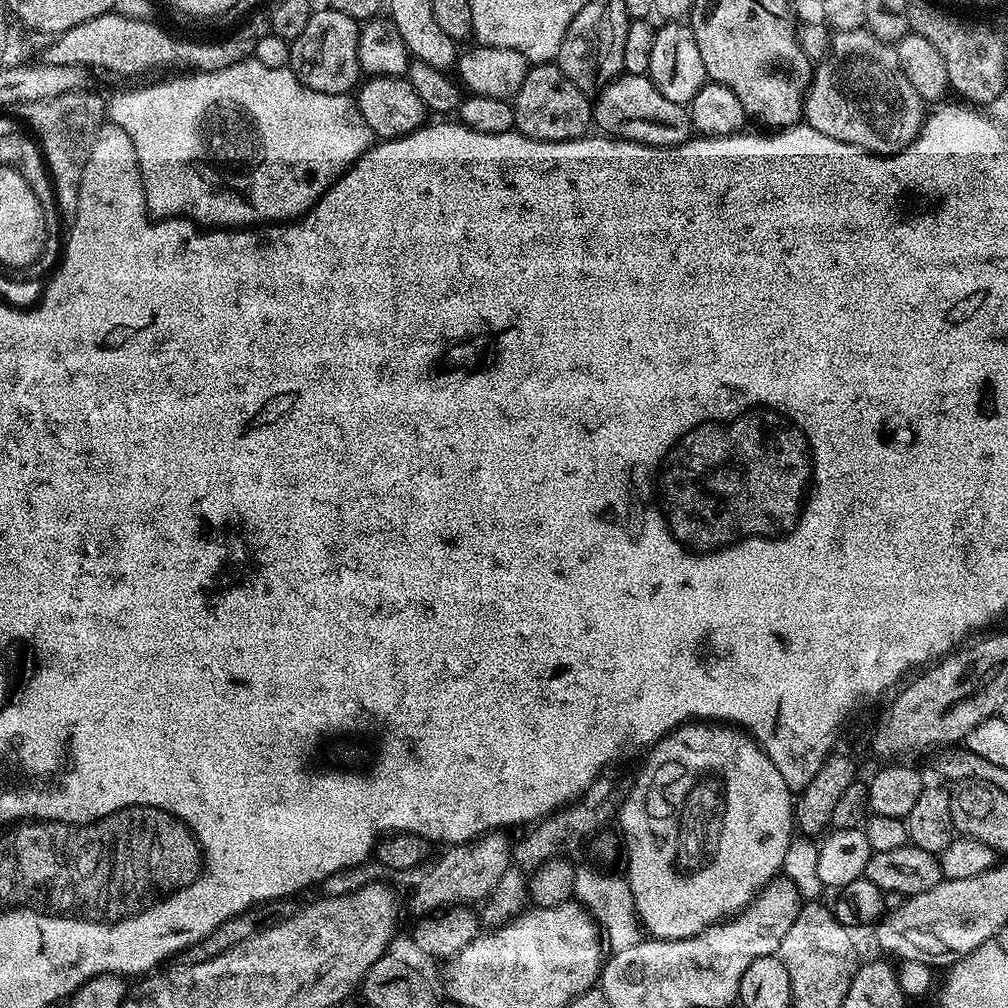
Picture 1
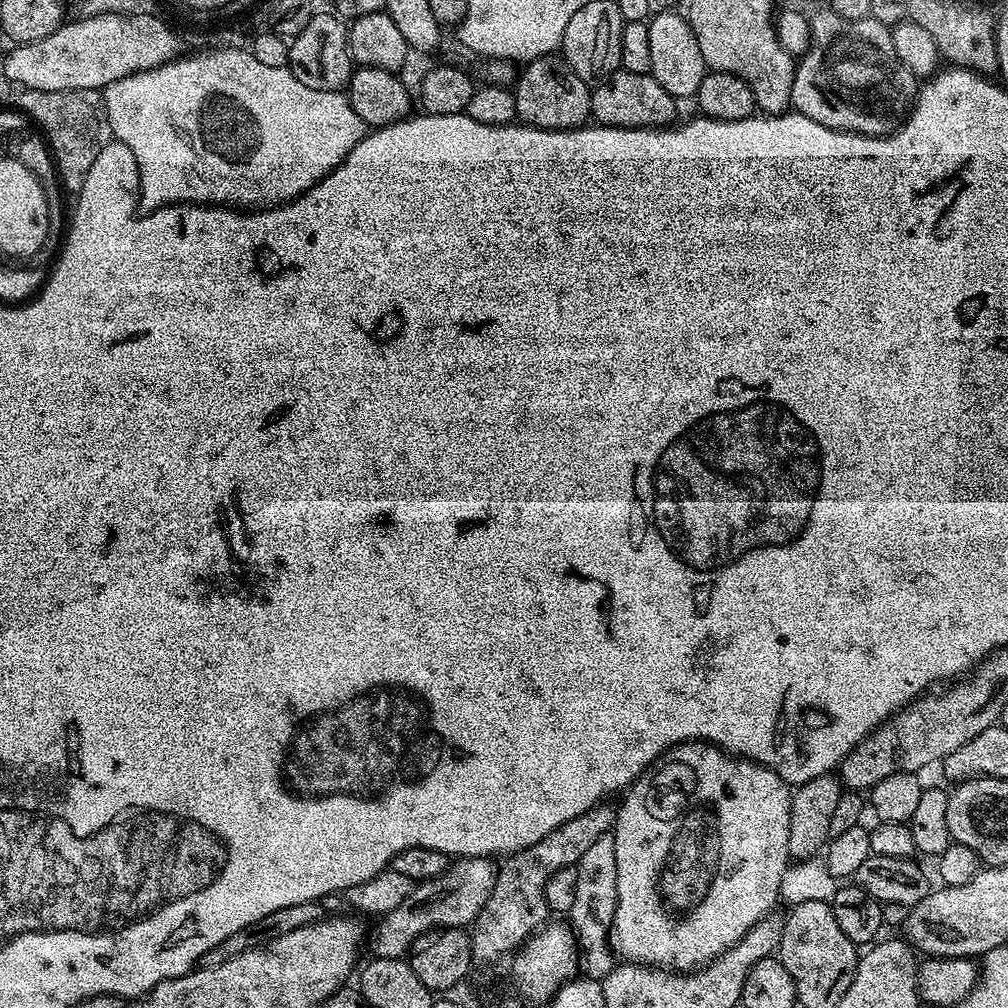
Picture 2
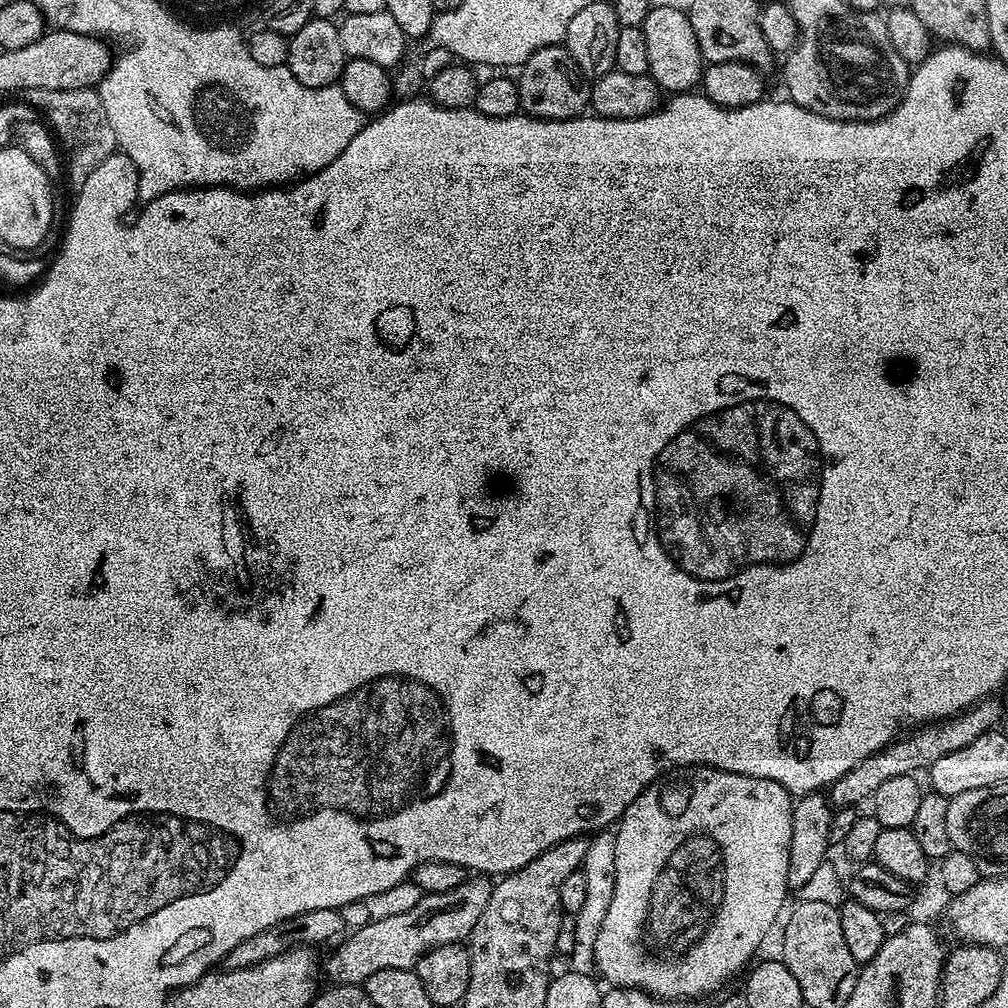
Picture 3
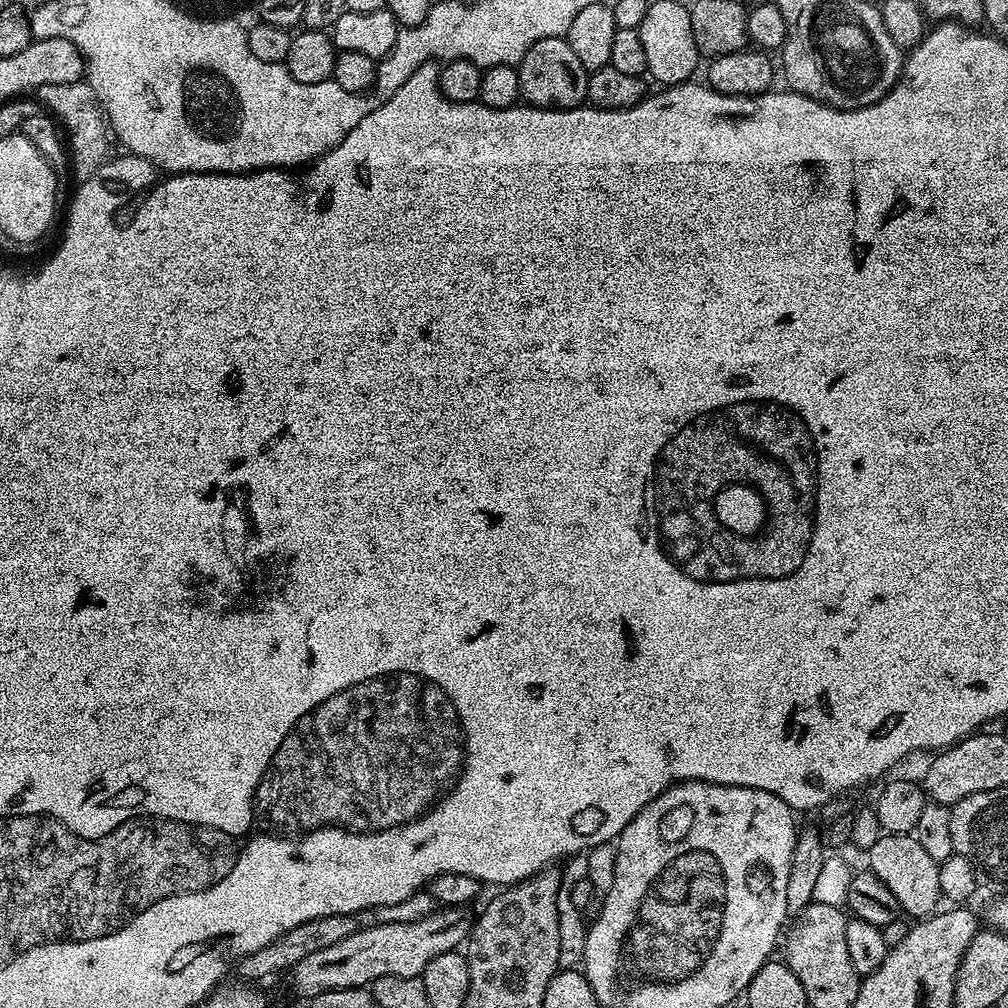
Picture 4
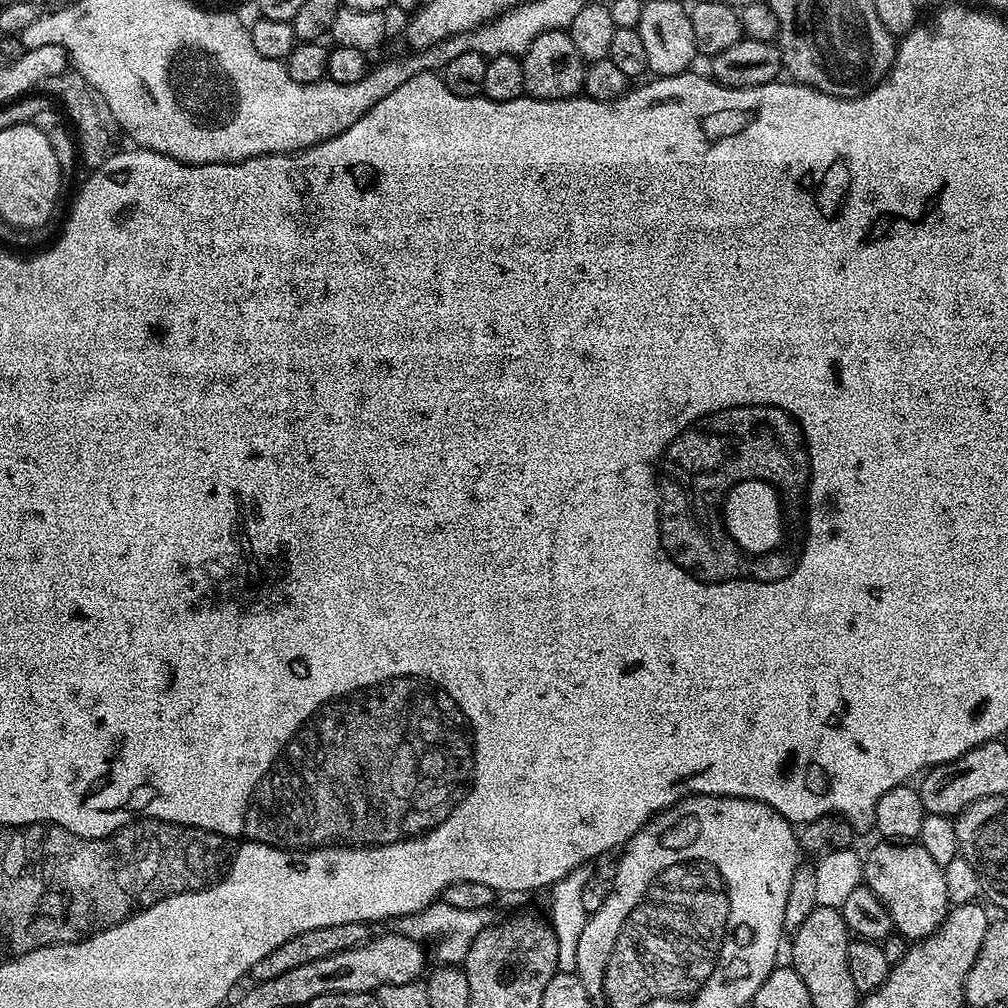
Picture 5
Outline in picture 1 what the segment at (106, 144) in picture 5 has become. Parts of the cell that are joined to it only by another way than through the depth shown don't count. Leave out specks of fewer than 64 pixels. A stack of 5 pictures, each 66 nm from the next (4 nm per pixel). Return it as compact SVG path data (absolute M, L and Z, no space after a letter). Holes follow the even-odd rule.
M65 90L57 96L47 96L37 100L23 100L12 105L11 115L17 121L25 120L29 124L31 135L44 153L44 160L48 163L48 174L52 178L52 185L56 191L56 207L60 210L61 217L71 218L78 210L78 194L82 174L86 174L86 162L90 162L90 150L94 150L94 142L100 136L100 129L106 124L106 100L96 92L71 92Z

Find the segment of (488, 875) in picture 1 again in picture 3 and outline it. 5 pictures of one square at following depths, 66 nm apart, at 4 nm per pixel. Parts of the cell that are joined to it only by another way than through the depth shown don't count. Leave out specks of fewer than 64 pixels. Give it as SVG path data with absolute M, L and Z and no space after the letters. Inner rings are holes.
M476 874L465 879L464 883L454 886L454 890L424 894L413 908L401 908L389 911L387 914L377 915L380 916L377 920L362 925L357 932L350 933L351 931L349 931L335 945L337 948L329 954L328 961L326 959L323 961L323 975L329 976L329 981L332 984L363 985L364 980L370 978L370 974L374 974L378 970L415 969L418 961L432 949L446 944L458 944L467 941L468 937L472 935L474 926L478 926L478 918L482 918L482 910L486 910L486 902L490 902L493 887L493 881L487 875Z

